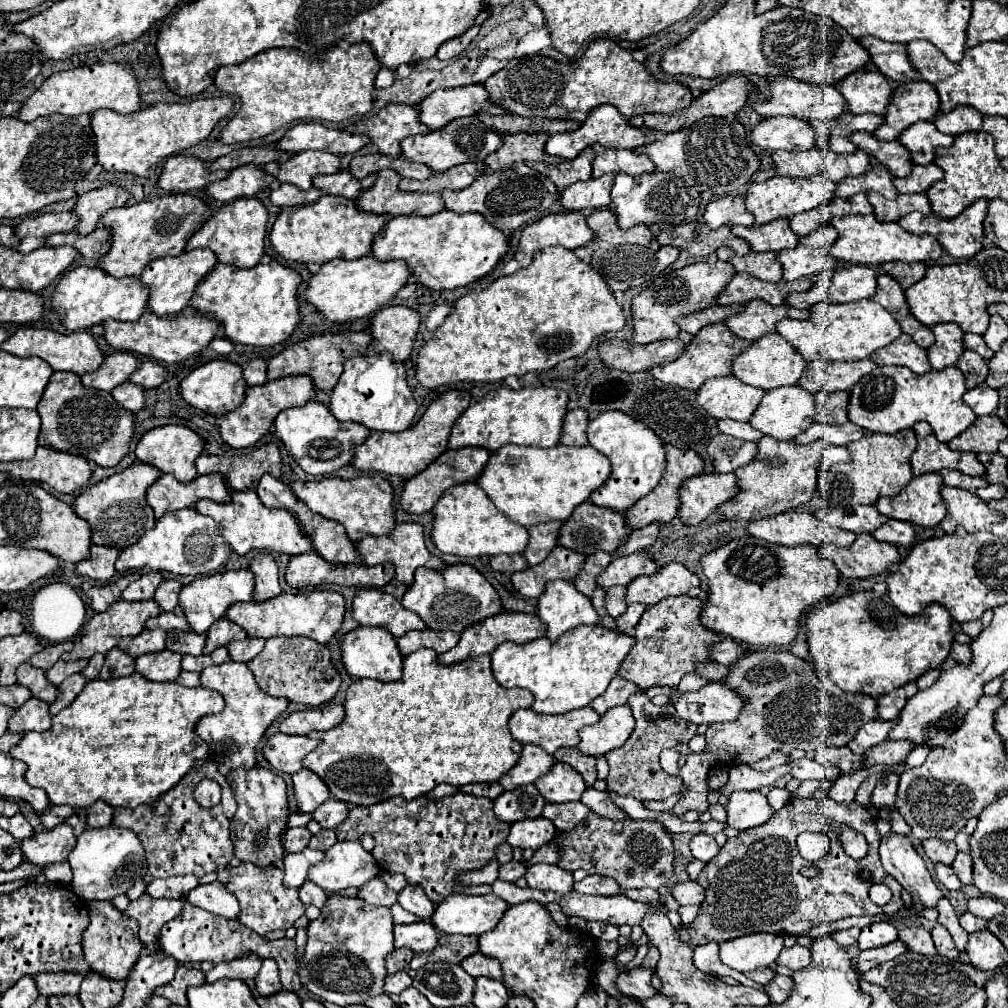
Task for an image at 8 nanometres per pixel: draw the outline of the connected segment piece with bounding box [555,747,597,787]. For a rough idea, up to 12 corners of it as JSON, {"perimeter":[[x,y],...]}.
{"perimeter":[[577,747],[555,751],[555,759],[569,763],[591,787],[597,779],[595,757]]}

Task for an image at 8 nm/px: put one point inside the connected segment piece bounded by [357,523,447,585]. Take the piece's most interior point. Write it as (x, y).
(405, 547)

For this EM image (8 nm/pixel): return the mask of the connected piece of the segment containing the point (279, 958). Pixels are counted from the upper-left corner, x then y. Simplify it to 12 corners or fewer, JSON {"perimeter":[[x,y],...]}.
{"perimeter":[[193,905],[159,933],[177,961],[275,959],[299,991],[295,941],[267,941],[239,921]]}

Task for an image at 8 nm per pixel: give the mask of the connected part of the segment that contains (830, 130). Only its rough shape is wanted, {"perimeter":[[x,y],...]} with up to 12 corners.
{"perimeter":[[841,113],[827,123],[809,121],[817,145],[853,153],[855,131],[877,131],[881,115]]}

